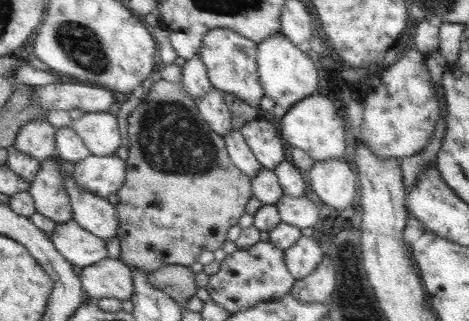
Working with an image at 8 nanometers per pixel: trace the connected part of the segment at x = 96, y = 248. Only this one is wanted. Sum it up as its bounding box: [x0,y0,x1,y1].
[50,220,108,268]

